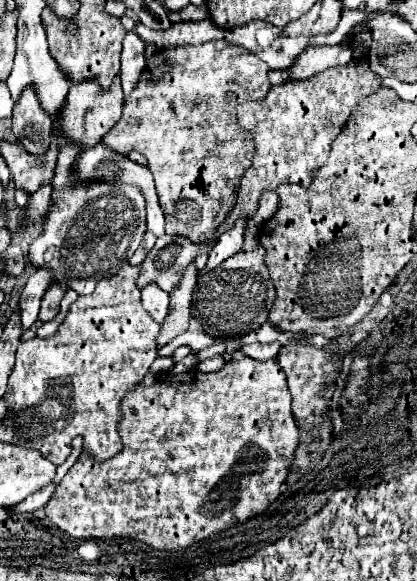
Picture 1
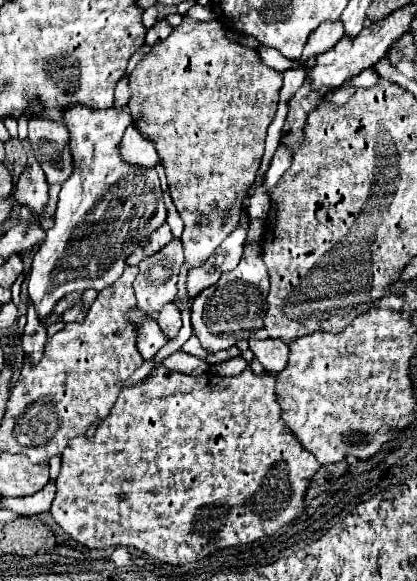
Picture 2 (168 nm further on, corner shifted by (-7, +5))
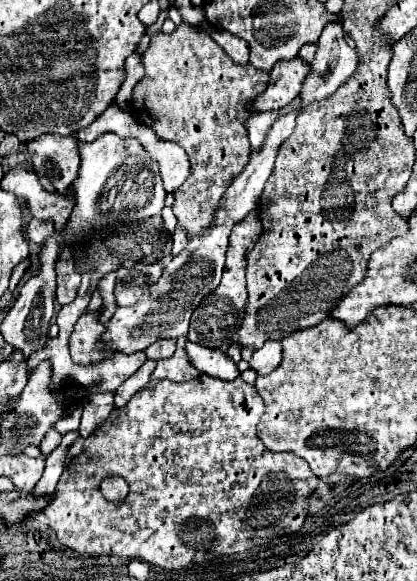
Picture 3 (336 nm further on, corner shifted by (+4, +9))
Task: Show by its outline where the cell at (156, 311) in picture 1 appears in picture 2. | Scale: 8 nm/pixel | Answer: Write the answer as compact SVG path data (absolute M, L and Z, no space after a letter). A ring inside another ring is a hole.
M169 302L167 306L163 306L159 310L159 318L157 318L157 324L159 328L169 336L169 338L175 338L179 328L181 328L181 314L179 314L179 308L175 302Z

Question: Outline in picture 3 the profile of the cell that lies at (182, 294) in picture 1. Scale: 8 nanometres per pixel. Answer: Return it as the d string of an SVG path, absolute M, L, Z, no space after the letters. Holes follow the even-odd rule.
M180 24L172 34L156 34L150 40L150 46L144 52L142 60L146 76L134 88L130 110L136 118L140 118L140 122L152 126L152 130L160 138L180 144L190 156L192 170L188 180L174 192L176 202L172 210L178 218L178 224L184 226L188 236L192 238L192 234L204 234L204 230L208 230L208 222L212 222L212 212L216 212L216 204L220 204L228 182L232 182L232 178L236 178L236 174L240 174L240 170L248 162L250 142L244 130L244 122L252 114L244 110L244 102L248 102L248 98L254 98L256 94L260 94L260 90L264 90L264 86L268 86L268 74L256 74L256 70L252 70L252 66L248 64L234 64L232 58L228 58L228 54L208 34L190 24Z

